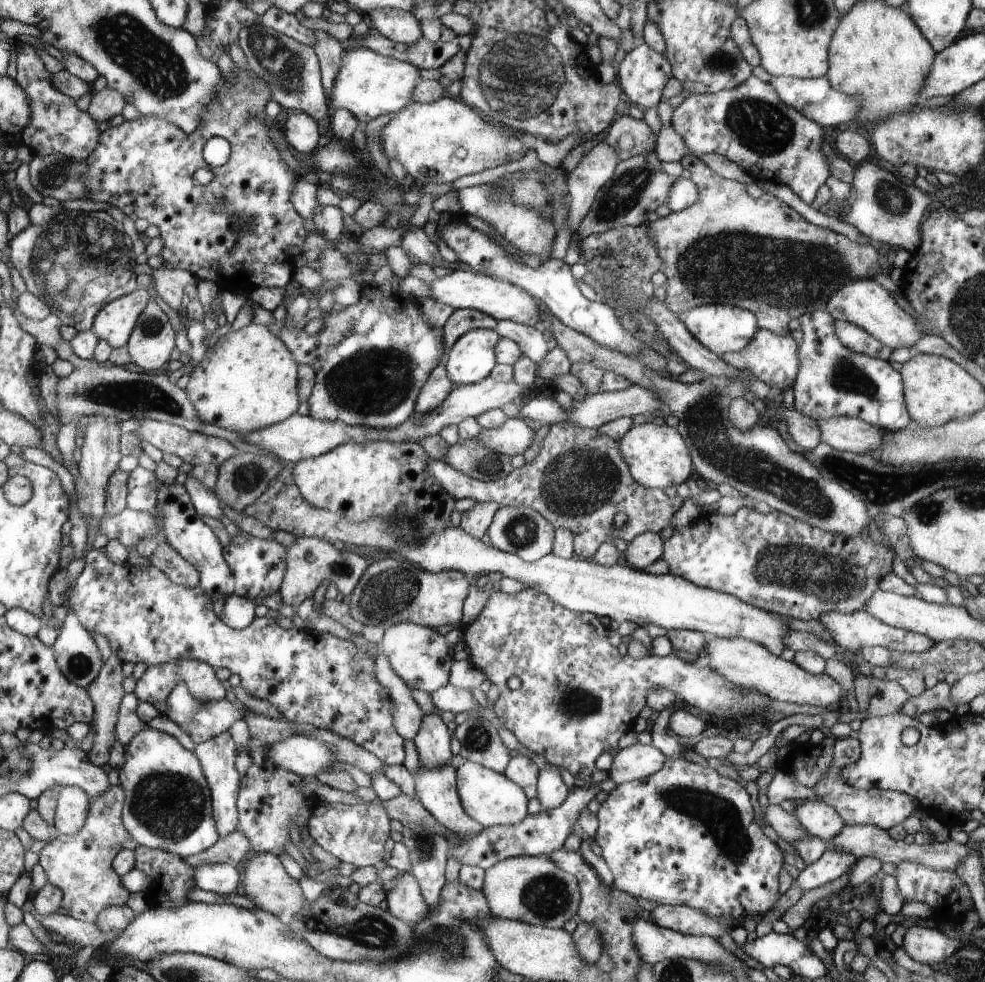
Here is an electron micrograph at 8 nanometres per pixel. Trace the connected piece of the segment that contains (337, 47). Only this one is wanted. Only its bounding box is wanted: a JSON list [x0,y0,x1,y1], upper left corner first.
[313,30,344,101]

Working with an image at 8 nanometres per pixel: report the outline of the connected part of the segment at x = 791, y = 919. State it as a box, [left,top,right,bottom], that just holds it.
[781,866,853,931]

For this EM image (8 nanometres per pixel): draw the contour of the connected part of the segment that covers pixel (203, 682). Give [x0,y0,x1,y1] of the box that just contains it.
[133,659,226,716]

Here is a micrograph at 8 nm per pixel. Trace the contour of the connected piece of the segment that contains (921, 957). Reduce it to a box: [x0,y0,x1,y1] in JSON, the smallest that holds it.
[902,925,966,966]

